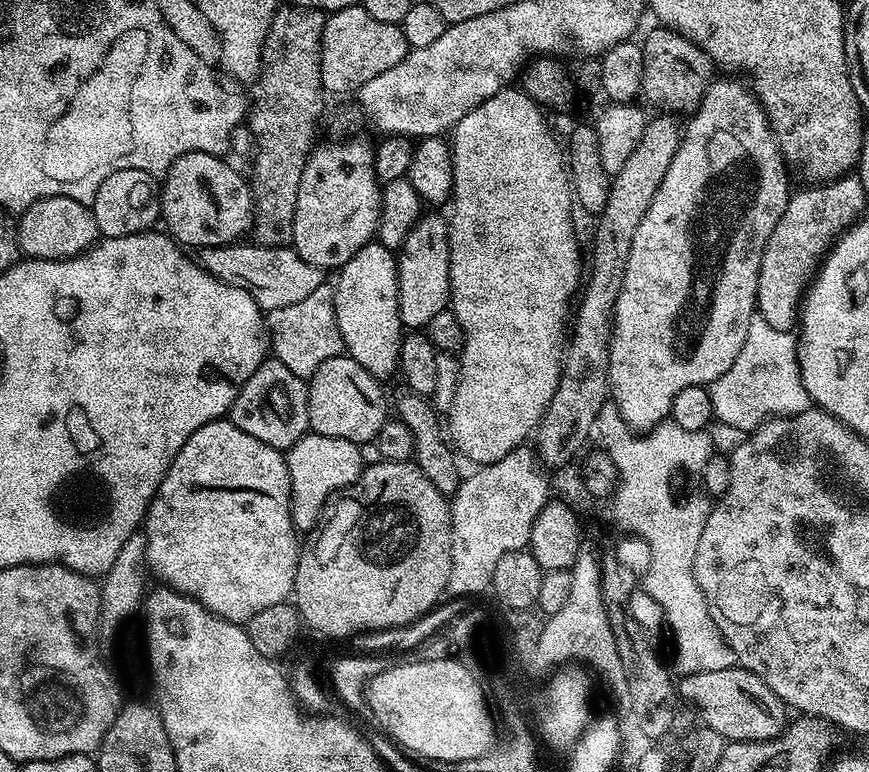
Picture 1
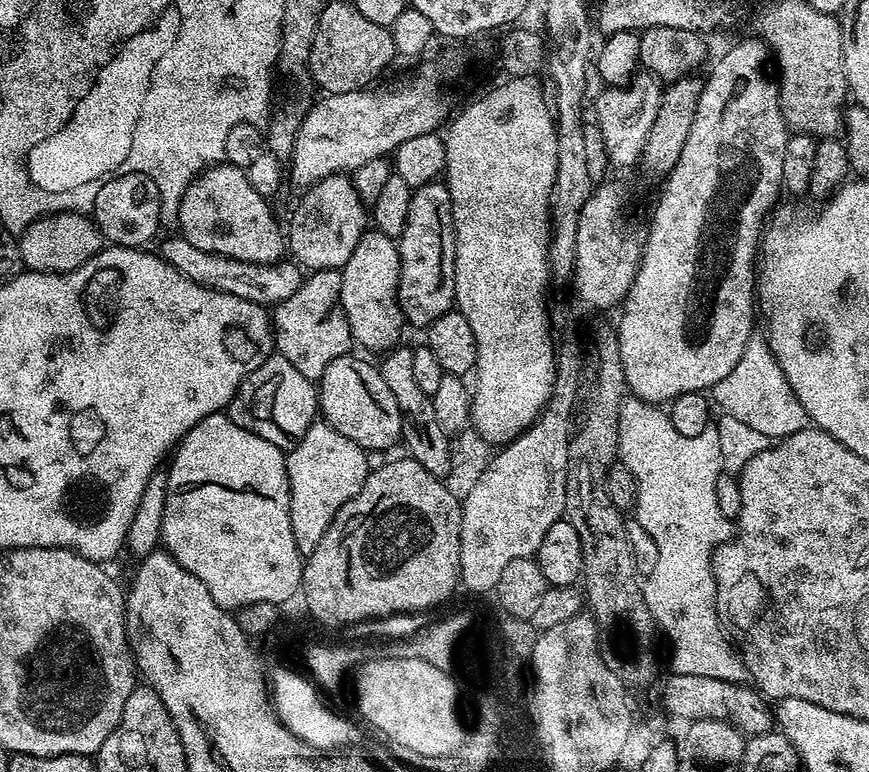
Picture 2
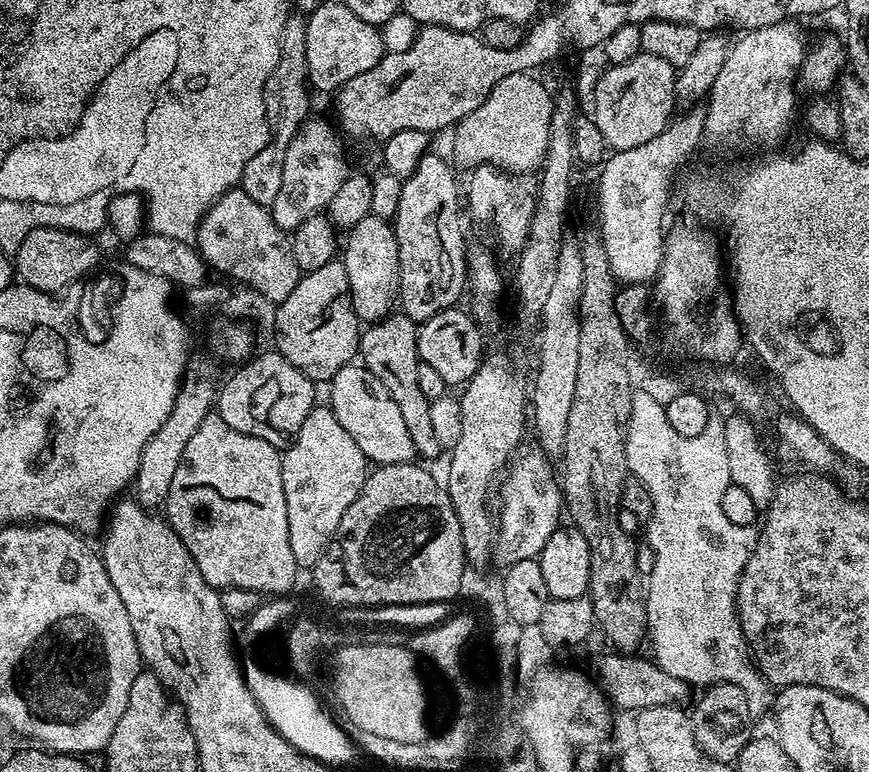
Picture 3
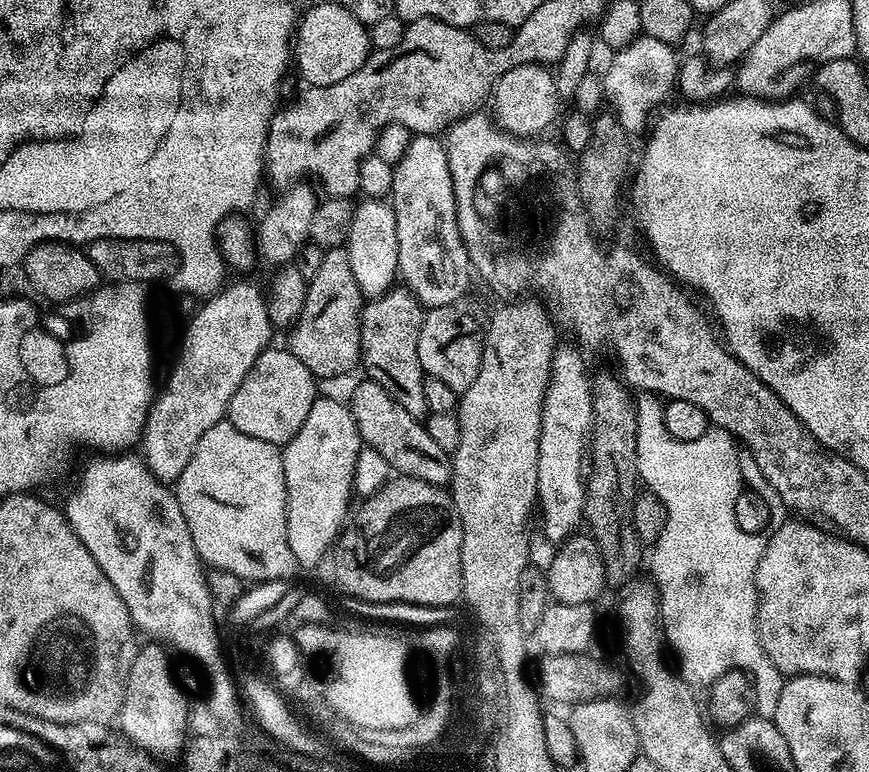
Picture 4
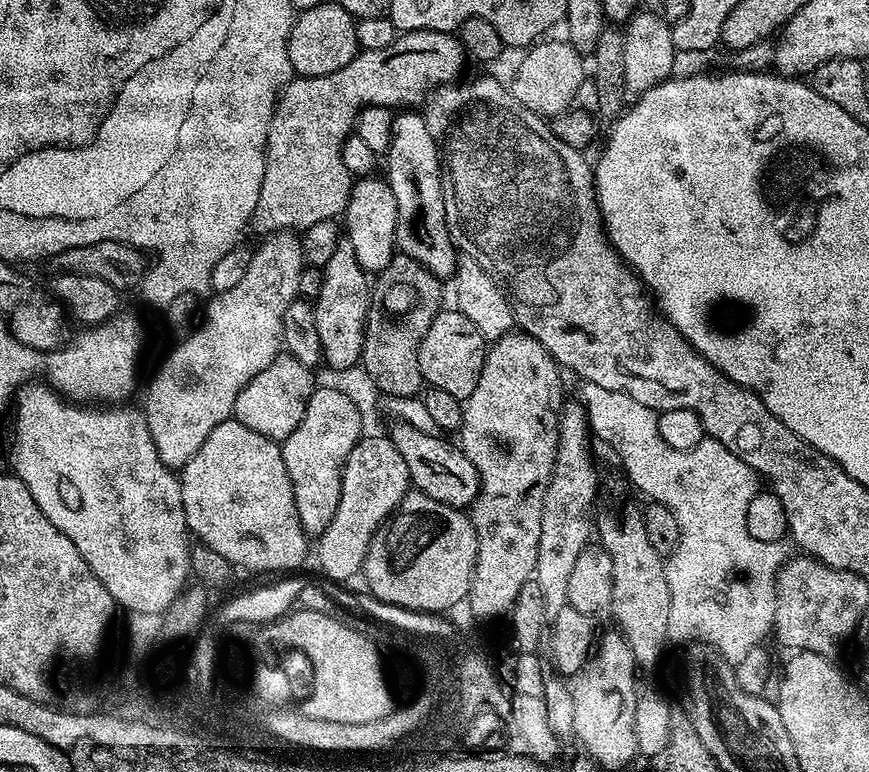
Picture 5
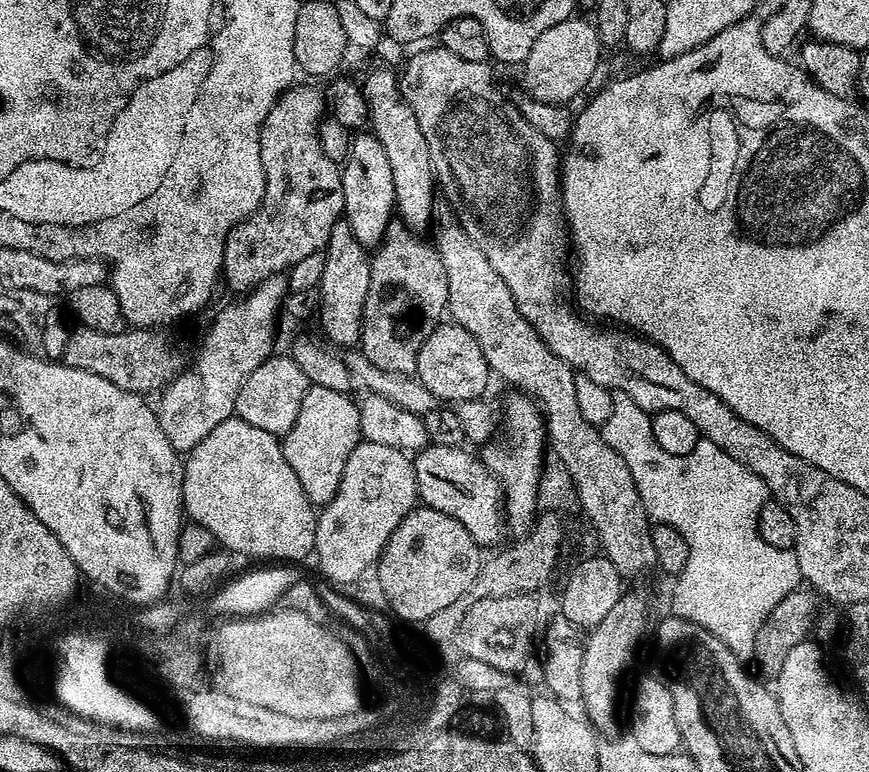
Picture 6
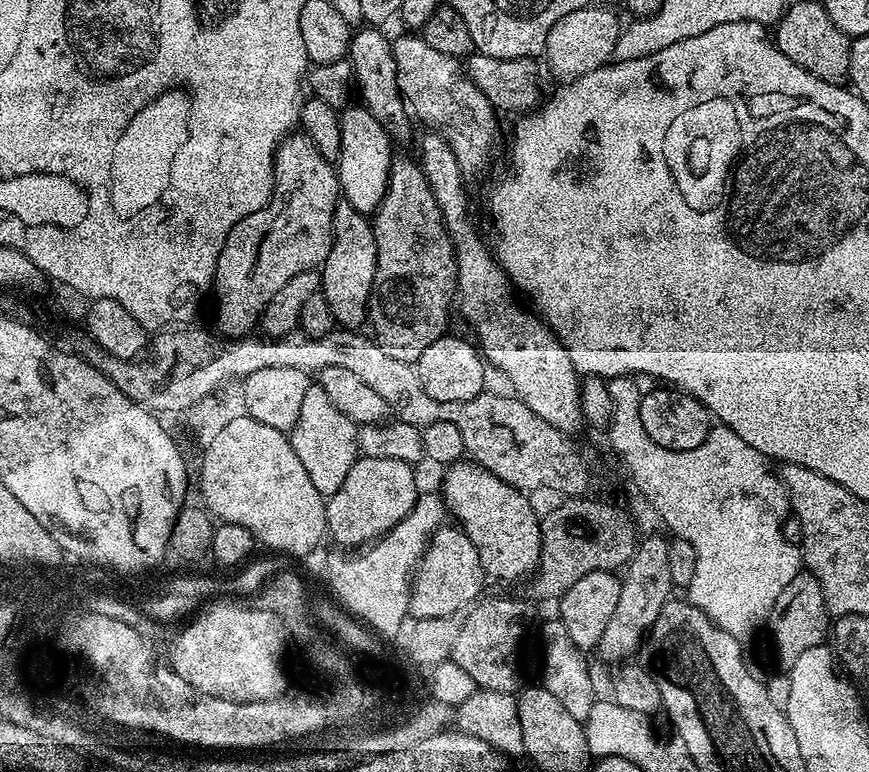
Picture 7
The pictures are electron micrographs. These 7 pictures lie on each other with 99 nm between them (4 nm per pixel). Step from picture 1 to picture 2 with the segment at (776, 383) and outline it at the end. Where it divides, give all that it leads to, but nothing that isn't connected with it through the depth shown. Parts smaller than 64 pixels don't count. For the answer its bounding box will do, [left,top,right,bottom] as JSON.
[712,336,809,438]

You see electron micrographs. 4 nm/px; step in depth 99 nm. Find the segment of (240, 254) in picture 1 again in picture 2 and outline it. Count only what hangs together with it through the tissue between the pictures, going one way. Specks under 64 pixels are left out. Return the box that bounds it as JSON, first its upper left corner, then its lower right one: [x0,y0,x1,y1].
[158,234,302,306]

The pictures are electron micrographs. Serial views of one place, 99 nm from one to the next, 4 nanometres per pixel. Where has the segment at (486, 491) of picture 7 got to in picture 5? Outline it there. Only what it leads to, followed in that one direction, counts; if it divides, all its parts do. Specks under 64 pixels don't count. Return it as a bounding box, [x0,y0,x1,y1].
[390,422,480,510]

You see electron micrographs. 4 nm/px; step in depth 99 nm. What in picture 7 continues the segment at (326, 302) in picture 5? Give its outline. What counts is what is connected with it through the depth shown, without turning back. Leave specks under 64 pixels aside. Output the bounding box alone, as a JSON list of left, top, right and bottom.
[322,202,376,330]

